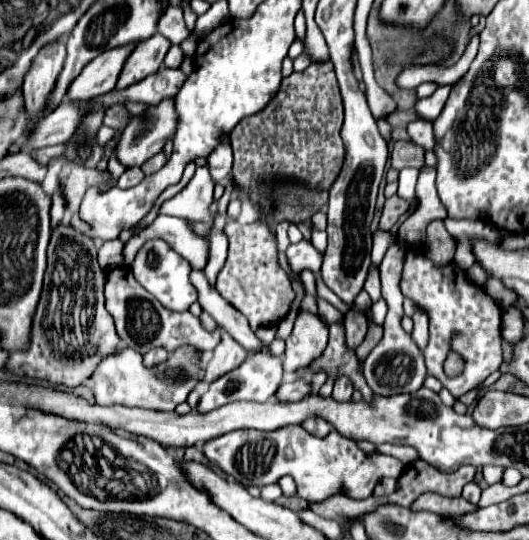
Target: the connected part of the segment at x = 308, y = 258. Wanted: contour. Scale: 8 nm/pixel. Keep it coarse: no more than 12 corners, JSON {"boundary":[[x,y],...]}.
{"boundary":[[304,239],[286,251],[288,265],[298,277],[304,269],[318,271],[323,254]]}

